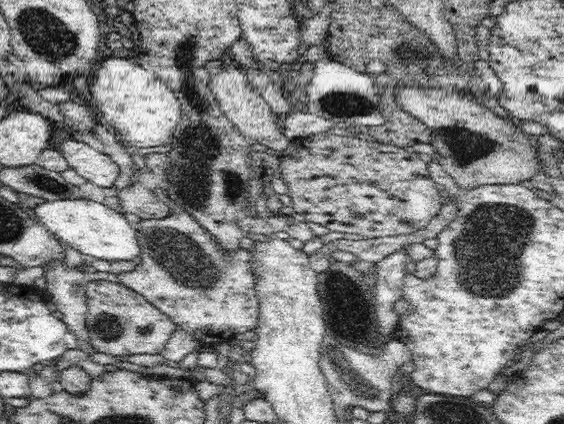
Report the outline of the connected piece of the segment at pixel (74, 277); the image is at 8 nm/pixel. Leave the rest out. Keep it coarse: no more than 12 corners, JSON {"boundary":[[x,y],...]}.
{"boundary":[[64,259],[43,277],[62,320],[93,354],[86,324],[86,284],[94,280]]}

